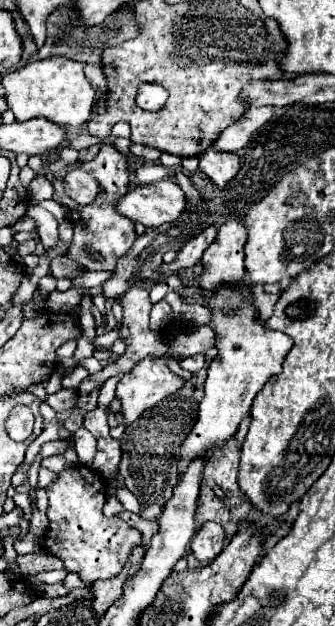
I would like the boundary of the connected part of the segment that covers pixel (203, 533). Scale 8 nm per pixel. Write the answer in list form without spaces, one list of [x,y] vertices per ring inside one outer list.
[[[206,522],[196,530],[192,544],[190,544],[190,550],[196,556],[196,560],[212,562],[222,552],[224,538],[226,538],[226,534],[220,524]]]

